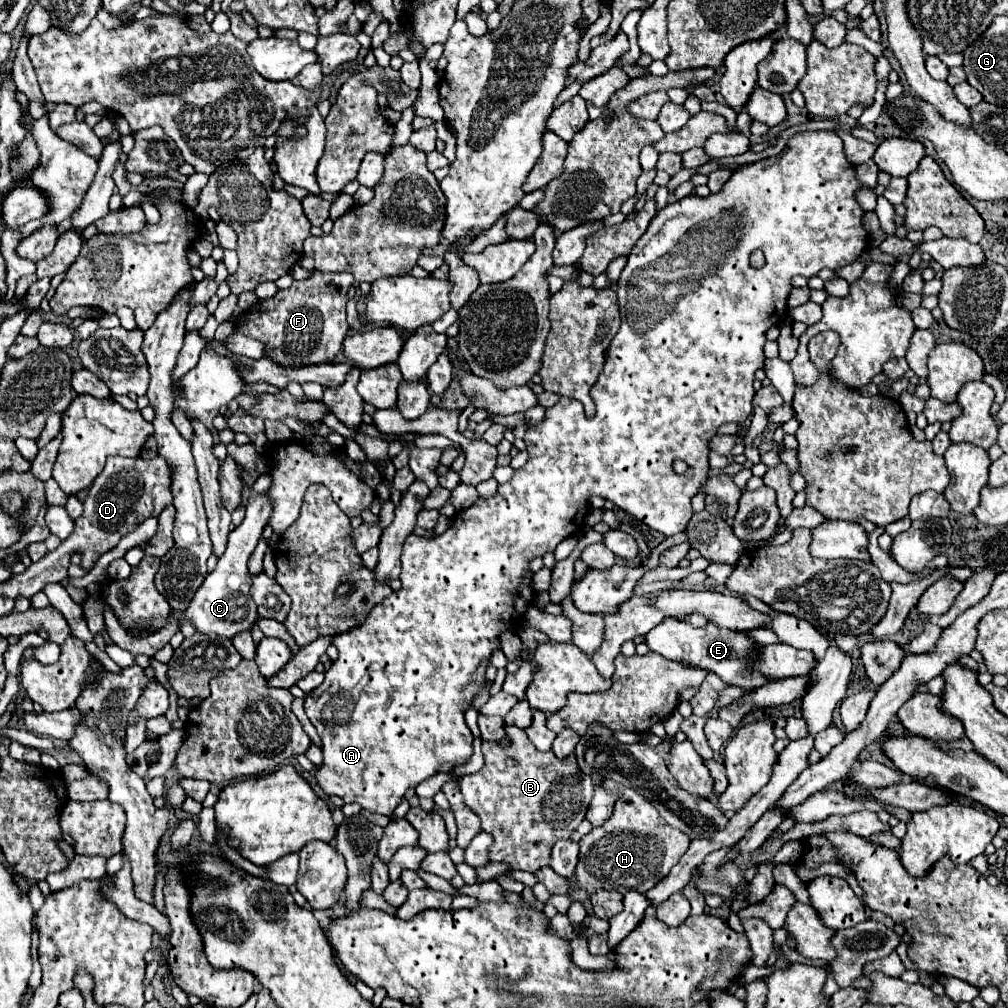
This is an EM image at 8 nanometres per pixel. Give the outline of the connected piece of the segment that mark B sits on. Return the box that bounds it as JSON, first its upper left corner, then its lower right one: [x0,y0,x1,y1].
[459,727,595,873]

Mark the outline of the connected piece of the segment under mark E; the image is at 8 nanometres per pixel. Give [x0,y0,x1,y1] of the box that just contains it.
[645,617,769,691]

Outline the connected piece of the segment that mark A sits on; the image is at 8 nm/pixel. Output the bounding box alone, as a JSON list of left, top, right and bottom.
[305,131,871,817]

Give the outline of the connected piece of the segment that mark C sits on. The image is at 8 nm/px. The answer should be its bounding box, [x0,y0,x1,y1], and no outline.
[183,493,271,639]

